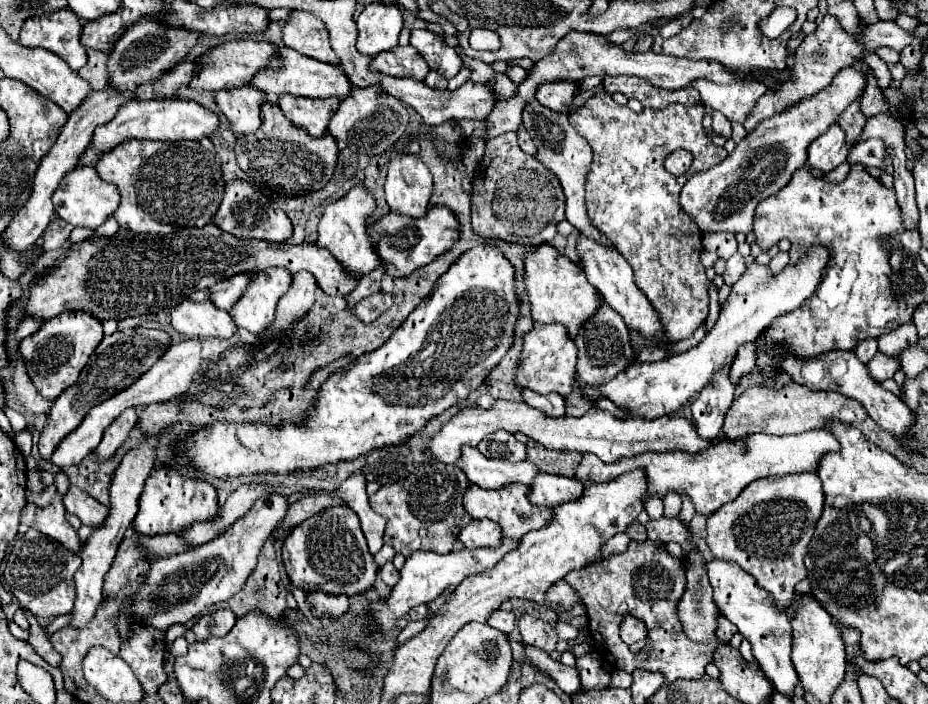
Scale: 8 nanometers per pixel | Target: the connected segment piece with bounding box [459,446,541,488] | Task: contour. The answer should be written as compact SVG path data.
M465 446L465 450L461 450L459 468L465 470L467 478L473 484L483 488L501 488L515 482L531 486L531 482L541 474L539 466L529 460L517 464L509 460L489 460L471 446Z

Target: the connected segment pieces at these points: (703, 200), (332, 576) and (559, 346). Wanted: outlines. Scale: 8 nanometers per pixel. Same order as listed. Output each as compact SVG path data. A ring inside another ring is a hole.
M845 66L837 72L833 82L819 94L801 100L795 108L785 110L769 120L757 124L721 162L719 166L693 174L681 190L681 208L689 210L703 232L743 232L753 228L755 206L767 196L785 188L791 176L807 164L807 146L821 136L849 102L859 98L865 90L865 78L861 72Z
M349 506L325 508L295 526L283 542L283 564L291 584L305 592L323 590L353 596L371 588L377 576L377 564L365 546L359 518Z
M535 326L529 334L525 334L523 362L515 382L521 388L529 388L539 394L557 392L561 396L567 396L573 392L573 384L577 382L577 346L569 338L565 326Z

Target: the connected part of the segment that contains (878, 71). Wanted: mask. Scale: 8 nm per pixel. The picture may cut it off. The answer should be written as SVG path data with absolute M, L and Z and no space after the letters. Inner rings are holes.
M867 53L864 62L875 72L881 90L890 86L892 76L888 65L875 53Z

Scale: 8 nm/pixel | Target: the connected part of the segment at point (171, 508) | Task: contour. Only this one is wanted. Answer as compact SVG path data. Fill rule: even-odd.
M153 470L153 474L145 482L145 490L139 498L139 514L133 520L133 526L141 534L159 534L159 532L181 532L185 526L193 522L207 522L209 518L217 516L219 502L217 490L201 480L183 478L175 470Z

